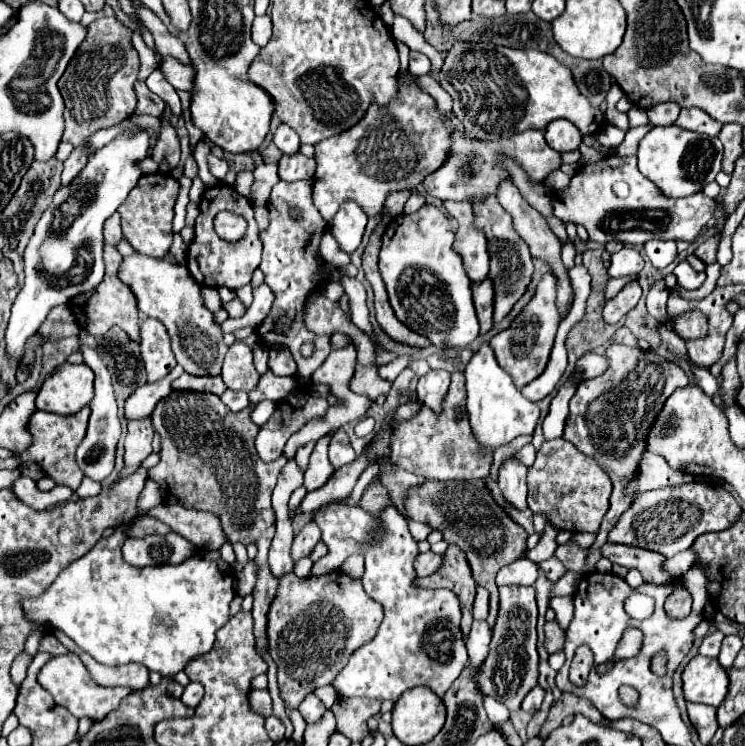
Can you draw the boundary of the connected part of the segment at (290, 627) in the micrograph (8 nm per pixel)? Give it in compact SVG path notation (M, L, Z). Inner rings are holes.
M344 571L298 579L286 573L278 581L276 597L268 611L268 651L278 665L278 689L284 705L296 709L318 687L330 685L352 653L370 643L382 623L382 607L370 599L360 579Z

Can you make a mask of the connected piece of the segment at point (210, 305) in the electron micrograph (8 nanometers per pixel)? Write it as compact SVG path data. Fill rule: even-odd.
M202 287L202 295L204 295L204 305L206 308L210 310L212 313L217 312L222 308L222 301L220 301L220 295L218 295L218 291L216 289L206 289L206 287Z

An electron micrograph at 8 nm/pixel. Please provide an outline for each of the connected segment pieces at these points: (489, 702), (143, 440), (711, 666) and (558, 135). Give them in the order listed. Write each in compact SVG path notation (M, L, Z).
M484 695L484 707L494 725L502 725L510 719L510 711L502 703L496 703L496 699L492 699L488 695Z
M128 419L128 435L126 435L126 453L124 453L124 469L120 471L118 479L124 479L138 471L142 461L152 453L152 419Z
M696 655L682 671L686 701L719 707L728 691L728 675L718 659Z
M556 119L548 123L544 133L546 133L546 143L554 151L566 153L580 147L580 131L576 129L574 123L568 123L568 119Z

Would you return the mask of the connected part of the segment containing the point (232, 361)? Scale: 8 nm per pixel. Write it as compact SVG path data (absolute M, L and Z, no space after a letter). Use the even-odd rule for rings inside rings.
M234 343L228 349L228 355L222 365L222 379L228 385L228 389L232 389L232 391L248 393L248 391L256 389L260 375L254 369L250 347L246 347L242 343Z

